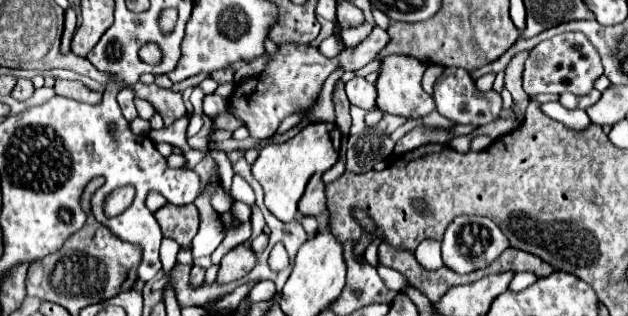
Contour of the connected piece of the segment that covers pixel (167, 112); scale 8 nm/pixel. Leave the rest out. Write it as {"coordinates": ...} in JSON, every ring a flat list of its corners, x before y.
{"coordinates":[[138,82,133,85,135,96,146,99,152,103,152,107,162,115,164,127,172,125,178,117,186,113,182,93,172,91,172,89,160,89,156,85,146,85]]}

